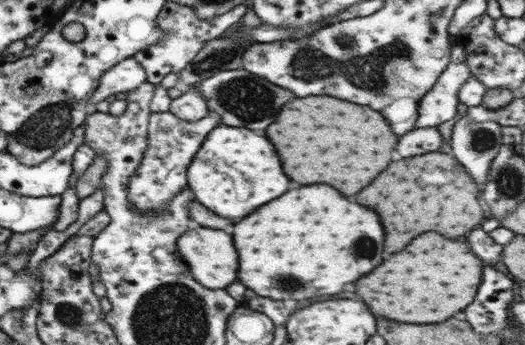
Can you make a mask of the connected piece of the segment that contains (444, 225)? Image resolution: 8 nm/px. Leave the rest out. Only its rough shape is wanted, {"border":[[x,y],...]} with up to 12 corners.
{"border":[[450,154],[390,162],[354,202],[398,252],[482,222],[479,190]]}

